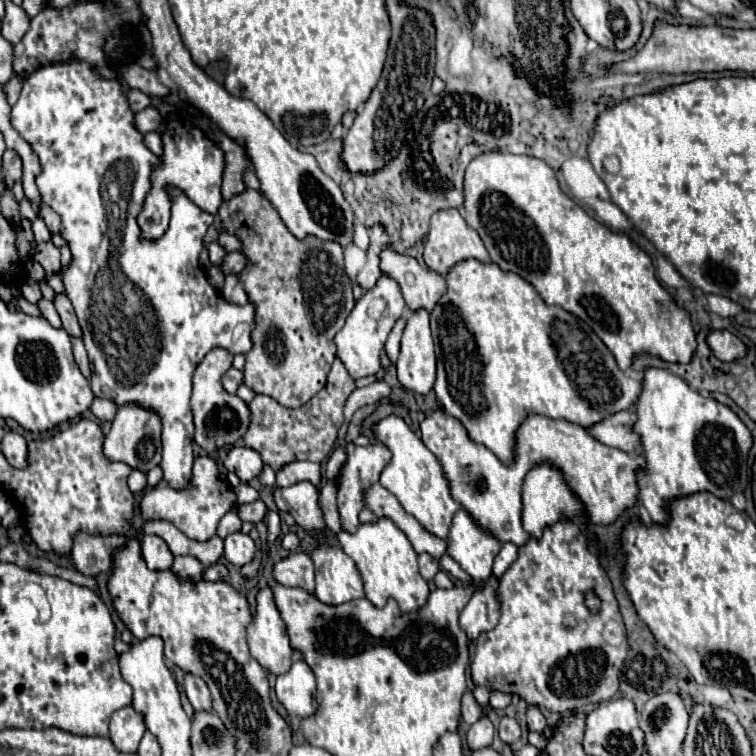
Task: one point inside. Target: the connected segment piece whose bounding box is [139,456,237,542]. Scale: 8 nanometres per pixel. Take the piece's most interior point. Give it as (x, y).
(196, 510)

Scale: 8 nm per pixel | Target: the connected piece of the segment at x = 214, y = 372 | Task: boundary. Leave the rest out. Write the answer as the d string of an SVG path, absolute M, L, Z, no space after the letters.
M211 350L205 360L197 366L193 374L193 396L191 396L191 412L195 420L195 444L199 444L205 452L213 454L219 450L233 448L239 438L245 436L251 416L249 406L237 394L225 392L221 384L221 376L231 368L233 356L227 350Z

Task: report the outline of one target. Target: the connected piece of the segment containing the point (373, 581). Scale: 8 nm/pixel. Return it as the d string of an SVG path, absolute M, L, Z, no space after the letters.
M379 518L377 524L361 524L355 534L341 530L337 540L345 554L357 564L365 584L365 596L373 606L383 608L389 598L397 600L401 614L409 614L425 606L425 600L429 598L429 584L419 574L417 552L407 536L389 518Z

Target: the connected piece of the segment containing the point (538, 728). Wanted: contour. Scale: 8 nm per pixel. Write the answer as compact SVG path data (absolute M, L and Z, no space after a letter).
M529 706L529 710L527 710L527 726L529 726L531 732L537 732L537 734L543 734L545 732L547 722L545 722L545 718L539 712L537 706Z

